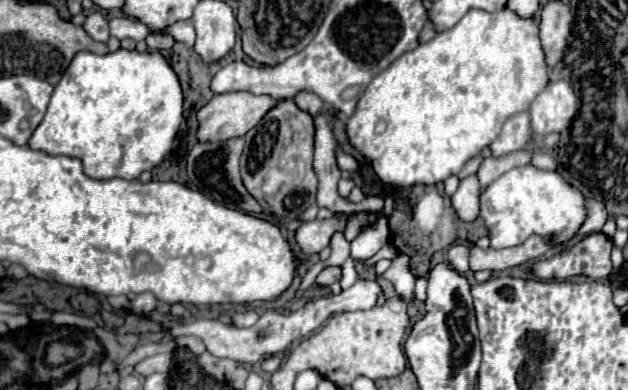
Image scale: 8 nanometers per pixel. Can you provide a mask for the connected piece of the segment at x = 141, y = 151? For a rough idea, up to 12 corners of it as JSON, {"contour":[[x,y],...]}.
{"contour":[[78,52],[28,146],[134,180],[184,94],[158,52]]}

